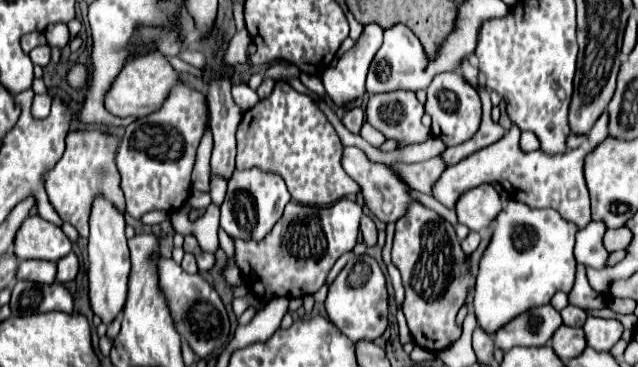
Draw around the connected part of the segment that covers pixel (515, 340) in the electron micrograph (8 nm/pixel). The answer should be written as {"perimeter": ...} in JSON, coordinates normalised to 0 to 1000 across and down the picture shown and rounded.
{"perimeter":[[[865,831],[837,837],[821,858],[812,858],[774,913],[777,946],[787,956],[799,956],[809,940],[818,946],[850,946],[859,940],[868,902],[881,886],[878,853]]]}

